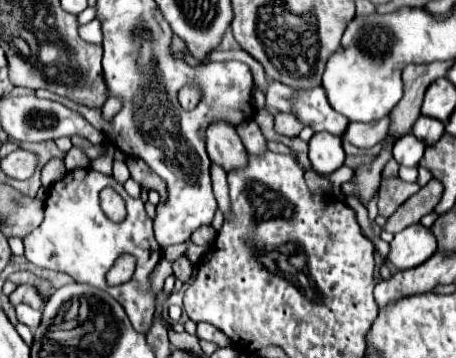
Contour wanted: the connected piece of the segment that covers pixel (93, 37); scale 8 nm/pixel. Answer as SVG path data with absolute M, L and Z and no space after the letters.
M94 19L94 21L86 23L86 25L82 25L82 27L80 27L80 37L82 37L84 41L88 41L88 43L100 43L100 41L102 41L100 21Z

